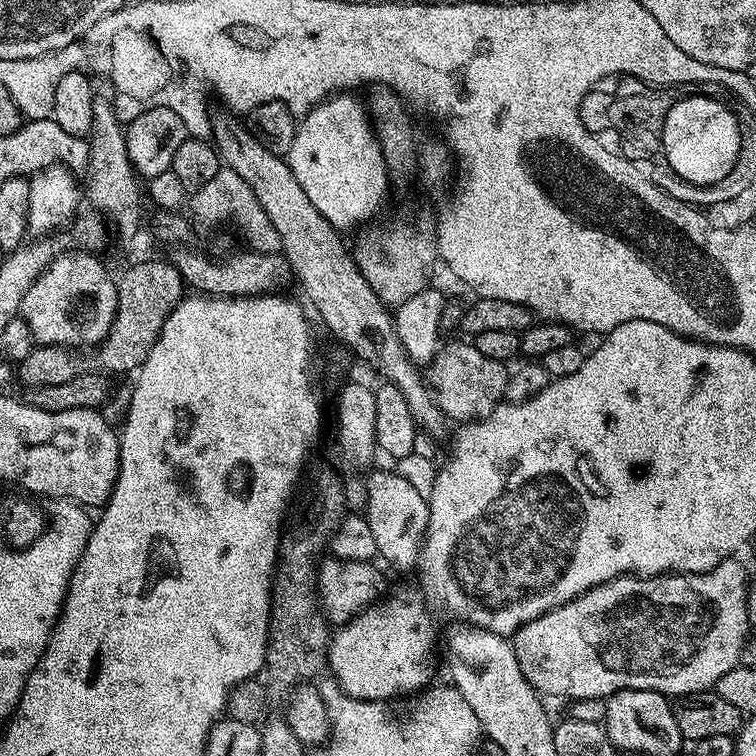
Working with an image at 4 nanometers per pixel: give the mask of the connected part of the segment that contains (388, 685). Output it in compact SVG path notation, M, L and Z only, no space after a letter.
M394 600L385 608L373 606L358 613L348 624L341 624L331 633L327 667L331 675L350 694L359 700L389 702L395 696L416 692L432 680L436 660L432 651L436 648L436 628L420 604L407 604L404 600Z

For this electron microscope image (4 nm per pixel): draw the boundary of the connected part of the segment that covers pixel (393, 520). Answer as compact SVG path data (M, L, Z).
M395 471L372 472L368 476L368 512L370 534L374 534L376 555L400 572L415 569L420 562L420 550L428 529L430 510L425 493L406 482Z

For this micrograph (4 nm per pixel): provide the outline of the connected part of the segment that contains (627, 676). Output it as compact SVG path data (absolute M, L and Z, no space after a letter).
M740 558L723 560L721 564L714 566L711 572L686 572L645 577L635 574L621 574L615 576L613 580L607 580L590 590L586 590L578 598L526 622L521 628L517 628L511 637L512 650L518 660L518 666L522 666L522 674L532 683L533 688L545 697L569 696L569 701L575 702L577 700L604 700L622 690L654 690L669 698L693 696L696 692L707 692L715 689L718 678L722 678L722 674L726 674L731 668L740 664L740 655L744 645L750 639L747 612L749 581L750 574L744 569L744 564Z

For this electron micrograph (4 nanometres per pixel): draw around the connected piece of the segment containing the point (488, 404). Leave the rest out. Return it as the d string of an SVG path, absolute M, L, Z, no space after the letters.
M466 342L445 343L426 368L426 380L433 391L437 404L440 405L440 409L443 410L447 419L451 421L454 419L458 424L469 423L488 416L503 401L510 375L509 367L503 361L488 358L486 354L482 354L476 348L475 343Z

